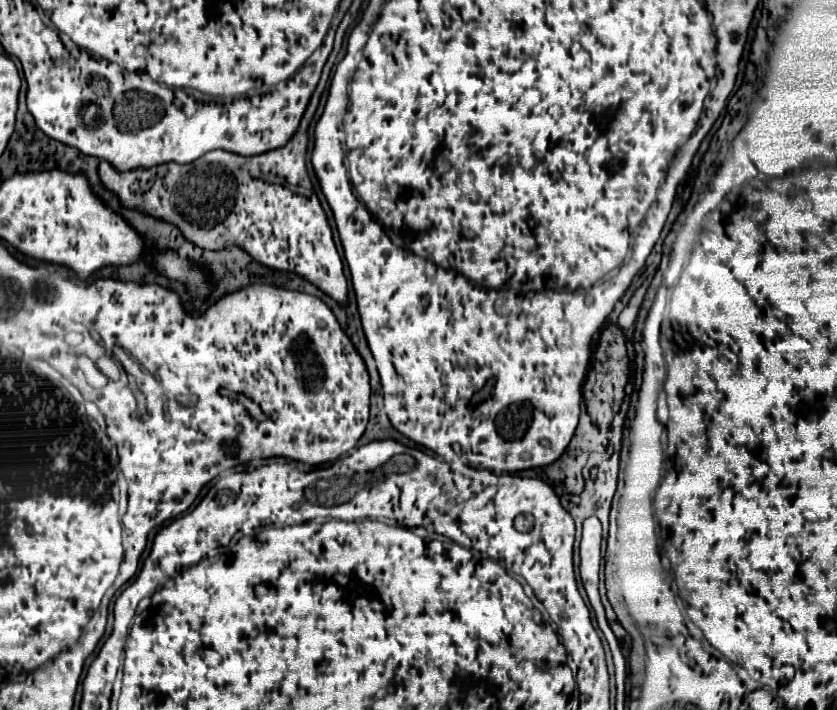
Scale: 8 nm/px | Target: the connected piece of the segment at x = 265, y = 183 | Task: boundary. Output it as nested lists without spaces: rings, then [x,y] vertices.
[[[334,40],[333,50],[323,67],[300,127],[286,145],[254,157],[240,157],[236,153],[216,149],[186,165],[172,161],[146,169],[134,167],[122,173],[112,163],[102,161],[98,167],[100,179],[108,189],[118,193],[122,205],[138,207],[144,213],[178,225],[188,241],[206,249],[240,245],[258,263],[272,269],[296,271],[344,305],[348,287],[342,273],[342,261],[306,171],[308,125],[330,79],[342,42]]]

